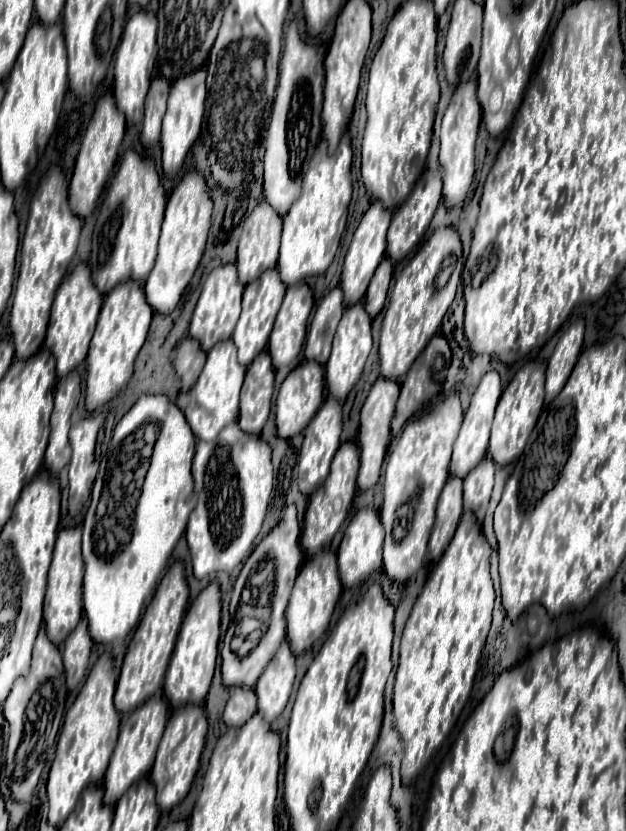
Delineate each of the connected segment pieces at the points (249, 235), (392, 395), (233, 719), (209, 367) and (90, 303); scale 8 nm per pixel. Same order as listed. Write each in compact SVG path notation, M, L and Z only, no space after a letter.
M261 201L253 209L253 213L247 217L247 221L243 225L241 241L239 241L239 255L237 255L237 269L239 269L239 283L241 285L247 285L247 283L255 281L263 271L273 269L277 265L281 229L283 229L281 215L271 205L267 205L265 201Z
M379 377L375 381L375 385L371 387L365 405L361 409L361 427L359 427L359 435L357 435L357 443L359 443L359 451L361 451L361 469L359 469L359 489L367 491L371 487L377 485L379 481L379 473L381 473L381 465L387 453L387 445L391 441L391 417L395 413L395 403L399 397L399 383Z
M235 687L229 701L227 701L223 721L229 727L243 727L255 713L257 713L257 695L255 695L255 691Z
M221 341L207 353L207 363L193 387L189 405L185 407L187 421L195 431L195 437L201 441L211 441L219 435L219 431L239 417L239 393L245 377L245 367L237 361L237 347L233 341Z
M77 265L71 275L61 283L53 307L51 307L51 321L45 337L45 345L57 359L57 377L67 377L75 367L79 367L89 351L89 341L93 337L97 317L103 305L103 295L91 283L91 271L85 265Z

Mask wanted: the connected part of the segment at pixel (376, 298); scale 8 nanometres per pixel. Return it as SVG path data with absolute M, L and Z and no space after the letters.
M383 259L371 279L371 285L367 289L365 295L365 309L369 313L371 319L377 317L377 313L383 309L385 299L387 299L387 291L389 291L389 283L391 283L391 275L393 275L393 265L389 259Z

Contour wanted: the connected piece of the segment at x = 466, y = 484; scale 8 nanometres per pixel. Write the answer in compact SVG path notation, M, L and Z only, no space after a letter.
M487 455L467 479L463 479L463 503L465 511L473 511L477 517L477 523L483 523L489 499L491 499L491 489L493 489L493 473L495 473L495 463Z

